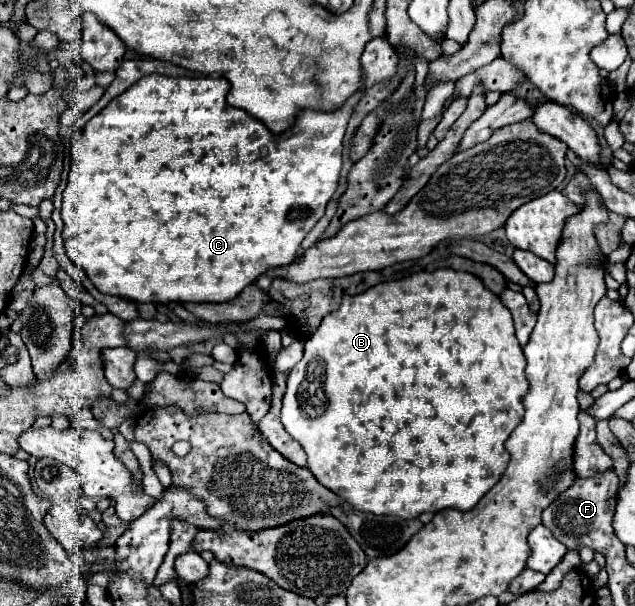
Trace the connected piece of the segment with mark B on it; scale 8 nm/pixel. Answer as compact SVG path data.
M436 269L432 273L420 271L408 279L378 283L354 297L346 295L338 311L332 311L322 319L320 327L304 343L302 361L296 363L296 367L288 375L288 387L282 405L282 425L306 451L308 469L314 473L314 477L358 511L368 511L374 515L396 515L402 519L416 519L424 511L438 513L448 507L470 511L480 501L480 497L500 479L502 471L508 465L508 451L504 449L504 441L522 421L522 397L526 397L528 393L528 379L524 375L524 367L526 359L514 335L510 309L506 309L500 299L494 297L494 293L490 293L482 285L482 281L478 281L478 277L466 271L452 269Z

